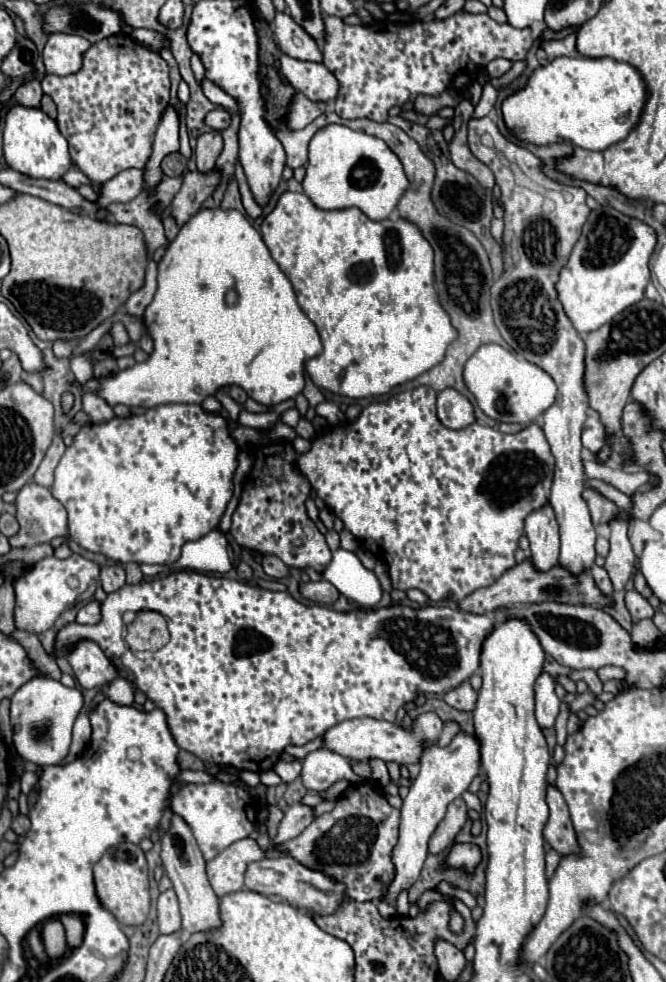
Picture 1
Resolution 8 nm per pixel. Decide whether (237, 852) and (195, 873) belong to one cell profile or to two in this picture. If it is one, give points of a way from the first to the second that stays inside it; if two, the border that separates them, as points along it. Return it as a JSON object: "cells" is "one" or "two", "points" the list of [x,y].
{"cells":"two","points":[[206,861],[206,871],[208,874],[209,882],[211,883],[211,886],[213,887],[215,894],[217,894],[217,896],[220,899]]}

